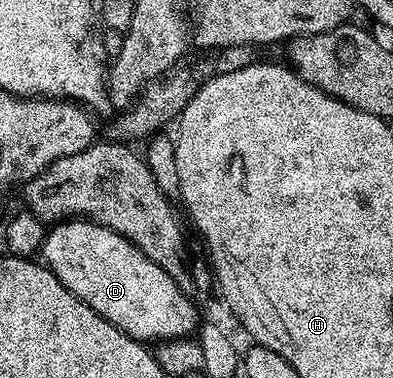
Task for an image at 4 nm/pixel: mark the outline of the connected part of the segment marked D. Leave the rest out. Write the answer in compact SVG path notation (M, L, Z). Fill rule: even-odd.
M65 220L55 223L44 235L43 254L48 269L68 291L94 308L98 316L114 324L114 328L137 338L139 342L155 344L171 338L187 338L195 335L201 325L202 318L196 315L197 303L188 298L178 284L174 284L168 273L158 268L158 264L154 264L154 260L146 257L130 240L110 228L99 226L97 222Z

